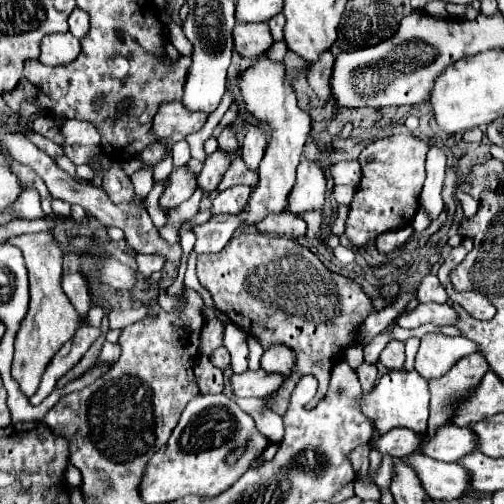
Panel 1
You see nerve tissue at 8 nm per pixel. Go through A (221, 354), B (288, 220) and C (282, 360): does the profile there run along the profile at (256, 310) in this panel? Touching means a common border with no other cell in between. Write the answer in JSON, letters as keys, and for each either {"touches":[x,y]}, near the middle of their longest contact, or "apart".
{"A":"apart","B":{"touches":[276,235]},"C":{"touches":[293,352]}}

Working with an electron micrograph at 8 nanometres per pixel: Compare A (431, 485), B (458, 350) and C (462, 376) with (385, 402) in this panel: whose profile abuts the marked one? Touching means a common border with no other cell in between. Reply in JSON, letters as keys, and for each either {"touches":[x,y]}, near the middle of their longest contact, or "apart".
{"A":"apart","B":{"touches":[420,374]},"C":{"touches":[428,404]}}

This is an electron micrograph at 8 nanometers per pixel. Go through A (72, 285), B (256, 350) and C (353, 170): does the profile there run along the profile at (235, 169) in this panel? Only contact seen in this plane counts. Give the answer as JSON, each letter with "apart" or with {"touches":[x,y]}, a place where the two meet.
{"A":"apart","B":"apart","C":"apart"}

